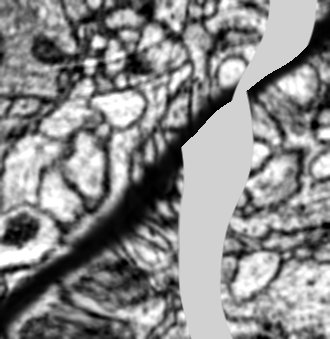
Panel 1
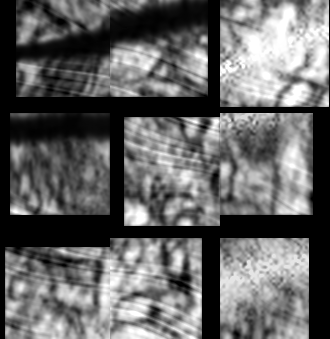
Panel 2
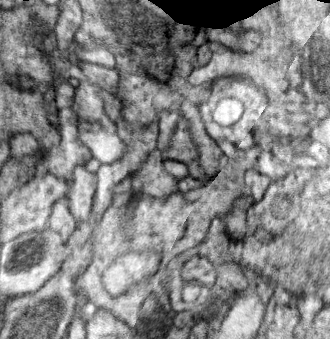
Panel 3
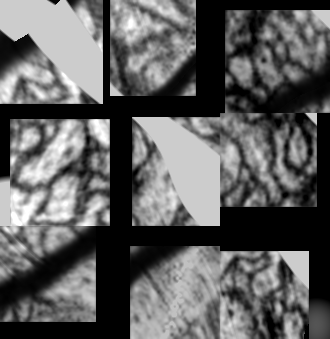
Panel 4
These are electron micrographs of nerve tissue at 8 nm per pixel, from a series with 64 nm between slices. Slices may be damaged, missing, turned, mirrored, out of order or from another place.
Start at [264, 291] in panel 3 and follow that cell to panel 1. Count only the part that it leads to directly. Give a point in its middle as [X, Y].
[278, 242]

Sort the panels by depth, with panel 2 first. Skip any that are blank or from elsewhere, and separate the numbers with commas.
2, 4, 1, 3

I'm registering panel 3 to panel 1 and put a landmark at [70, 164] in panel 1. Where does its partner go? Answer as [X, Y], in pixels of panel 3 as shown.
[70, 195]

